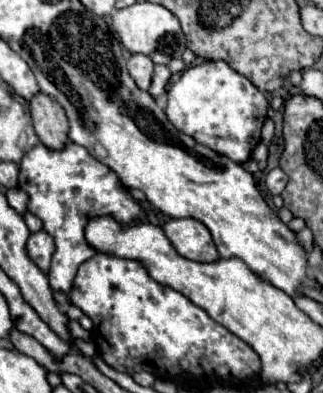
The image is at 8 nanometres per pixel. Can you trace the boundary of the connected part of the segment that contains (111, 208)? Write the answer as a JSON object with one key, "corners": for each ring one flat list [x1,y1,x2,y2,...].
{"corners":[[39,142,25,152,19,164,19,188,29,196,27,210,39,216,43,228,55,238,57,250,49,268,49,284,55,292,69,294,77,268,97,254,85,242,85,214,111,214,121,224,147,222,141,204,129,196,117,174,75,142,67,142,61,150,51,150]]}

